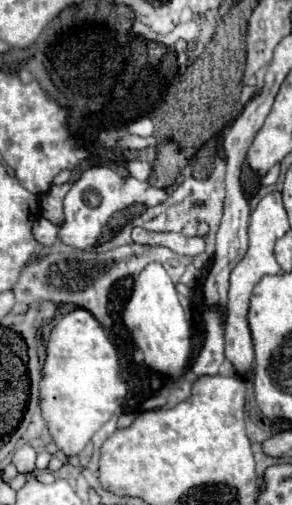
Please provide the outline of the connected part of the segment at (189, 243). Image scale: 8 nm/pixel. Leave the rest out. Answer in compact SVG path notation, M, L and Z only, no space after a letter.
M135 228L133 240L143 246L167 246L181 256L195 256L203 250L201 238L189 238L181 232L149 232L145 228Z

